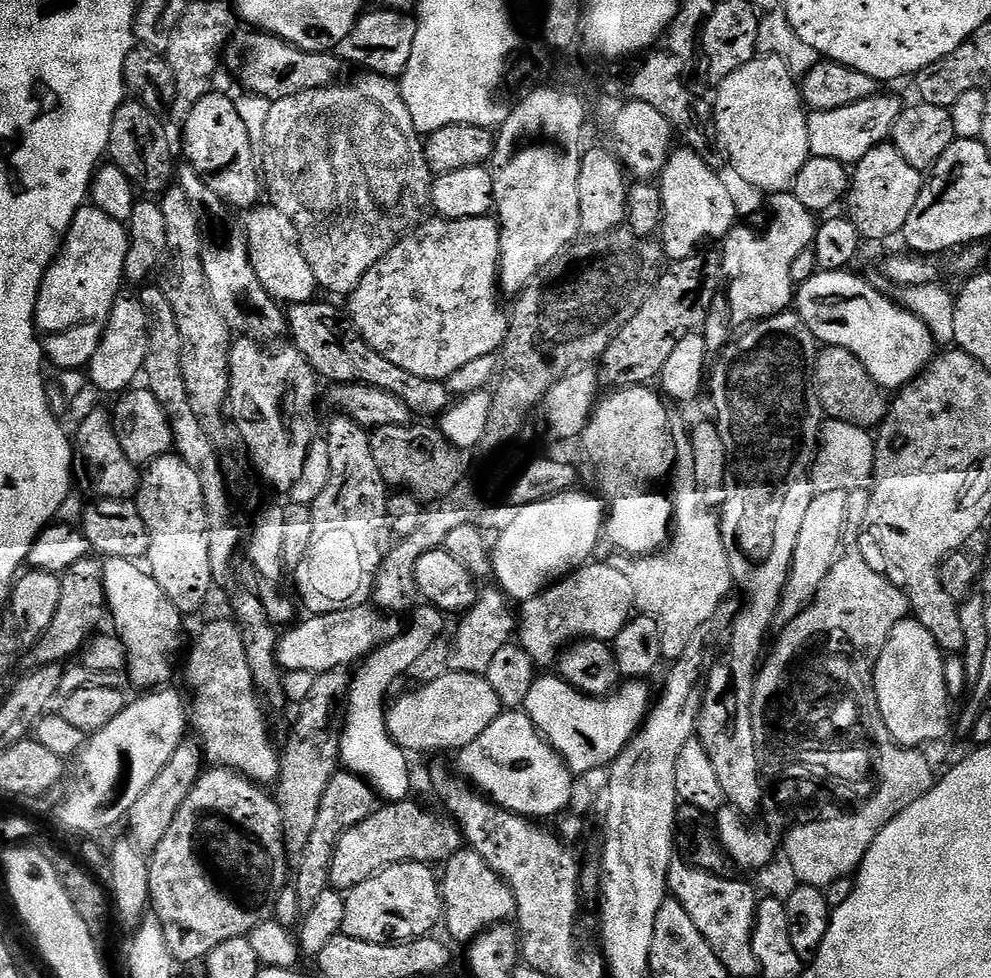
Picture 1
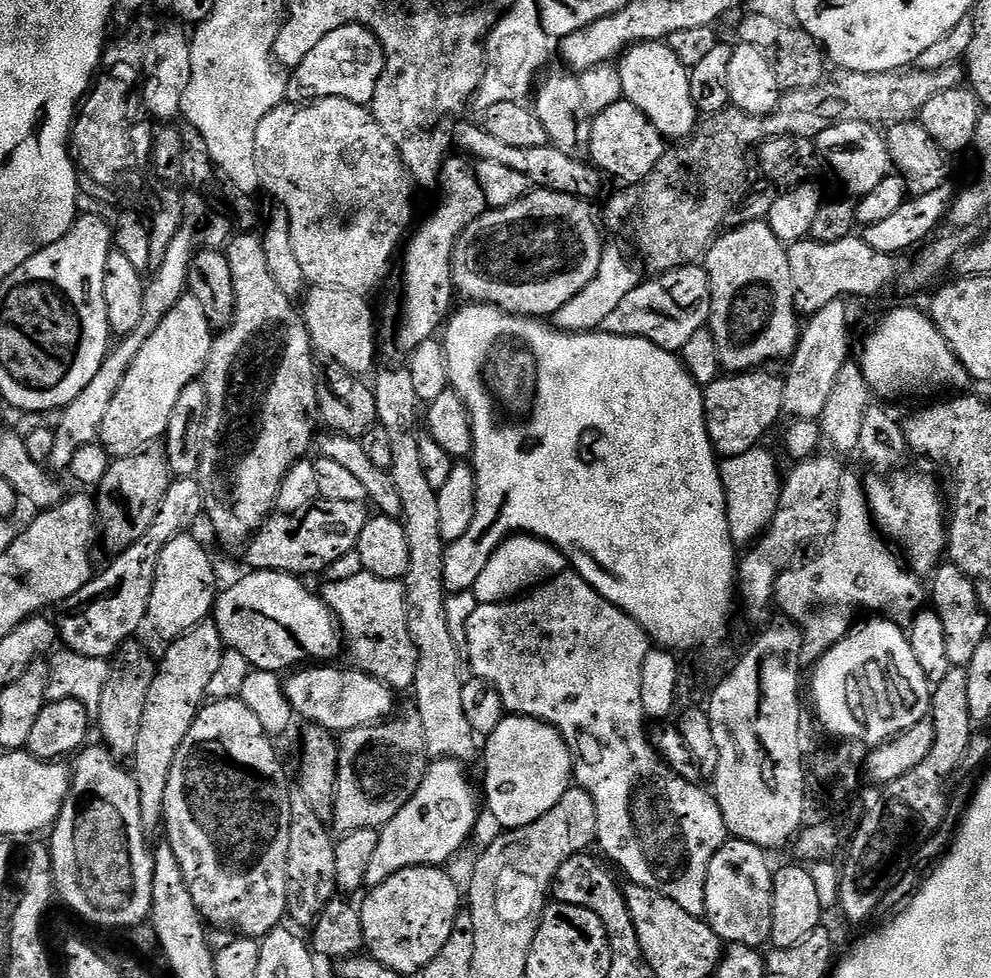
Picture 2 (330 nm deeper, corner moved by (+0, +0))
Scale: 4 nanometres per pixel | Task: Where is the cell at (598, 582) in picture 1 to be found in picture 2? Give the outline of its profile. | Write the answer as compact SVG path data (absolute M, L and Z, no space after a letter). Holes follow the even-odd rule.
M565 570L560 573L560 575L554 577L552 580L545 580L543 584L531 589L527 594L521 595L519 598L513 598L510 600L503 601L498 604L476 604L473 607L473 612L468 616L468 644L466 640L466 664L470 669L471 675L475 679L483 680L485 682L491 682L493 687L496 687L500 691L500 697L504 702L504 707L509 713L518 716L533 716L535 720L542 720L545 724L551 724L552 727L559 730L561 736L564 737L565 742L568 743L568 747L572 749L574 753L574 780L581 789L586 791L586 795L594 802L594 806L598 810L598 830L596 831L596 838L598 841L598 848L601 848L610 859L614 860L627 874L628 880L634 884L641 884L647 888L654 889L655 892L661 892L663 896L668 896L671 898L675 904L682 906L682 910L686 910L686 914L691 916L703 917L707 913L706 908L706 874L710 870L710 862L712 861L712 856L715 852L726 843L726 837L729 835L728 827L724 824L724 819L720 813L720 807L716 805L713 793L711 791L703 792L699 788L700 784L693 782L691 780L683 779L682 777L676 775L675 770L668 767L664 760L661 759L659 753L656 751L656 747L650 739L649 729L645 726L646 715L643 708L642 702L642 670L643 662L646 660L646 656L650 649L650 637L647 632L644 631L642 625L639 624L637 620L634 619L630 614L626 614L618 606L614 606L602 594L594 587L590 586L590 582L586 582L580 577L579 572L575 570Z

